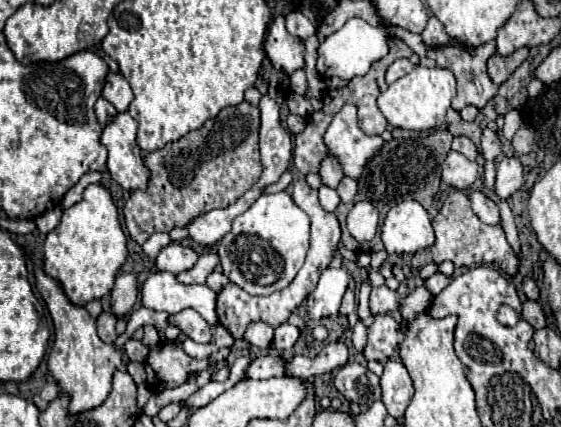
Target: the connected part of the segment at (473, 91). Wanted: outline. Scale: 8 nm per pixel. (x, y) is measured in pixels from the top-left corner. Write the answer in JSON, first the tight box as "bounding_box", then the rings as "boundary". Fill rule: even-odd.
{"bounding_box":[397,28,495,110],"boundary":[[[399,28],[397,36],[401,36],[405,40],[405,44],[409,44],[417,54],[433,58],[441,68],[447,68],[447,70],[451,70],[455,74],[455,78],[457,78],[457,96],[455,96],[455,100],[451,104],[453,110],[461,110],[461,108],[465,108],[469,104],[477,106],[481,110],[495,96],[495,84],[491,82],[491,78],[487,74],[487,60],[495,54],[495,42],[493,40],[479,46],[479,48],[475,48],[473,52],[467,52],[467,50],[461,50],[459,46],[455,46],[455,44],[453,46],[447,44],[447,46],[441,46],[441,48],[427,48],[423,44],[423,40],[421,40],[421,34],[413,34],[413,32],[403,30],[403,28]]]}

